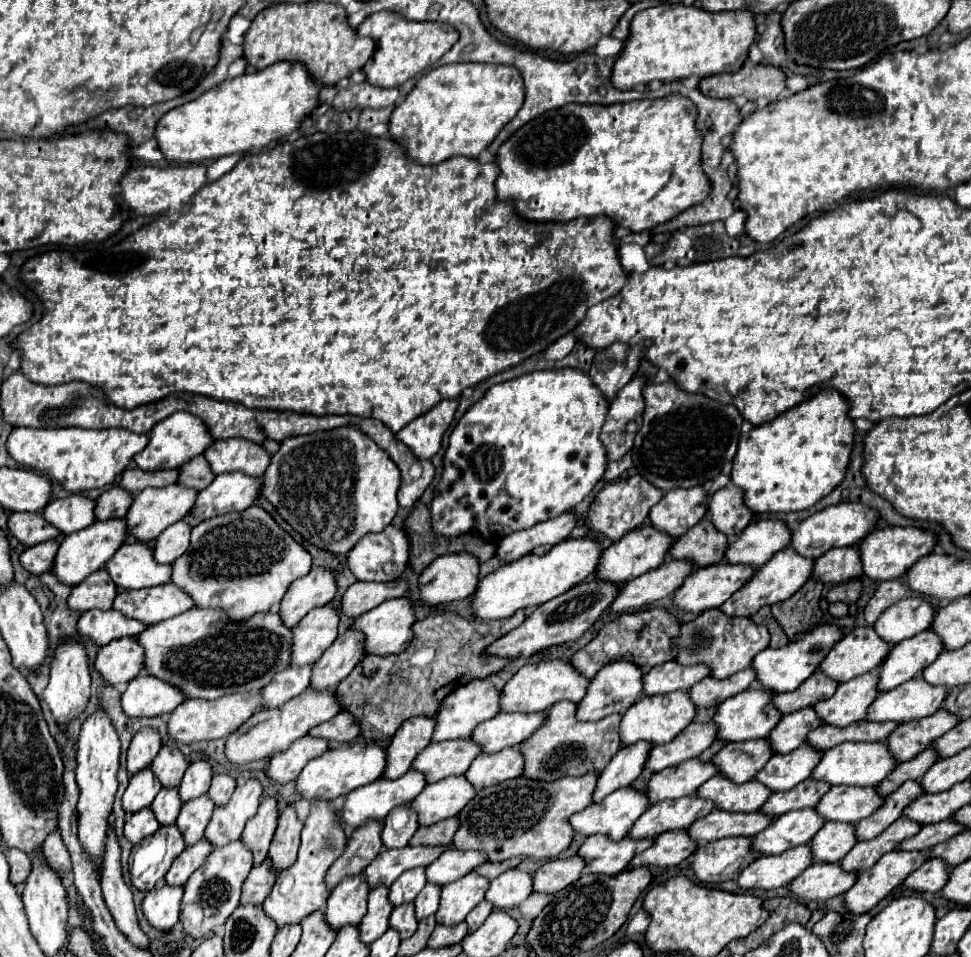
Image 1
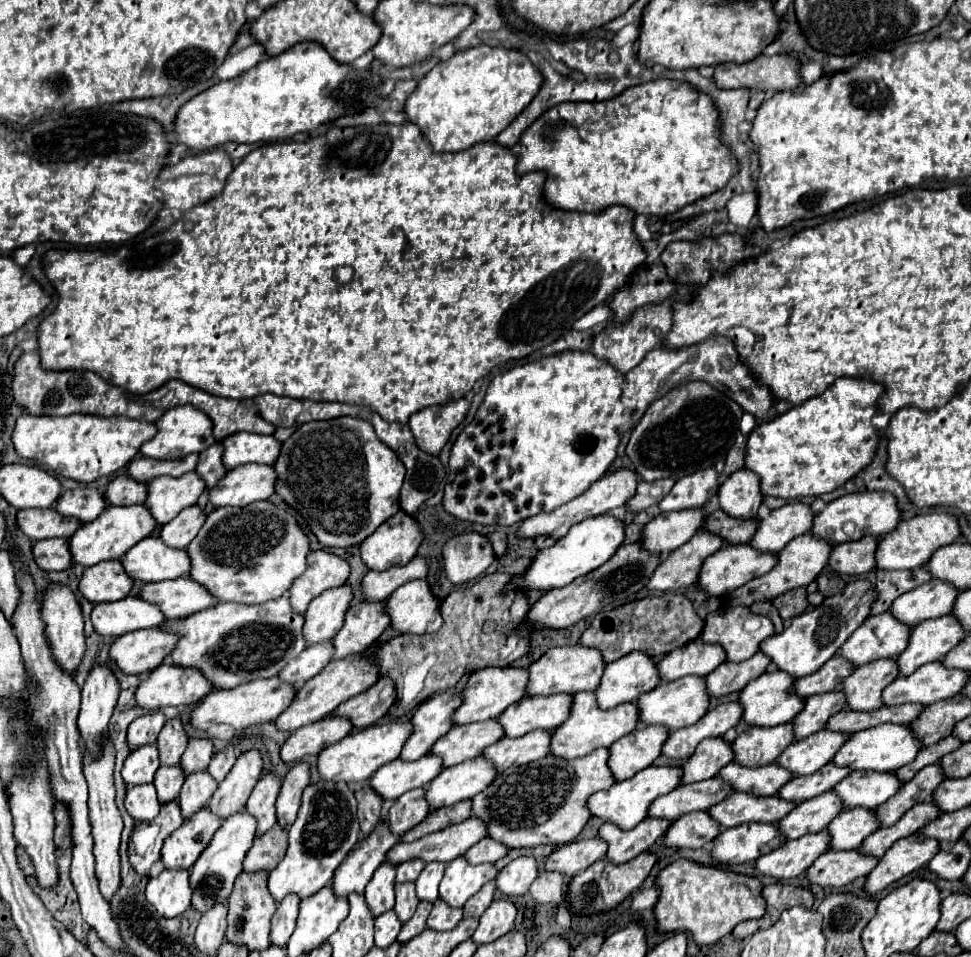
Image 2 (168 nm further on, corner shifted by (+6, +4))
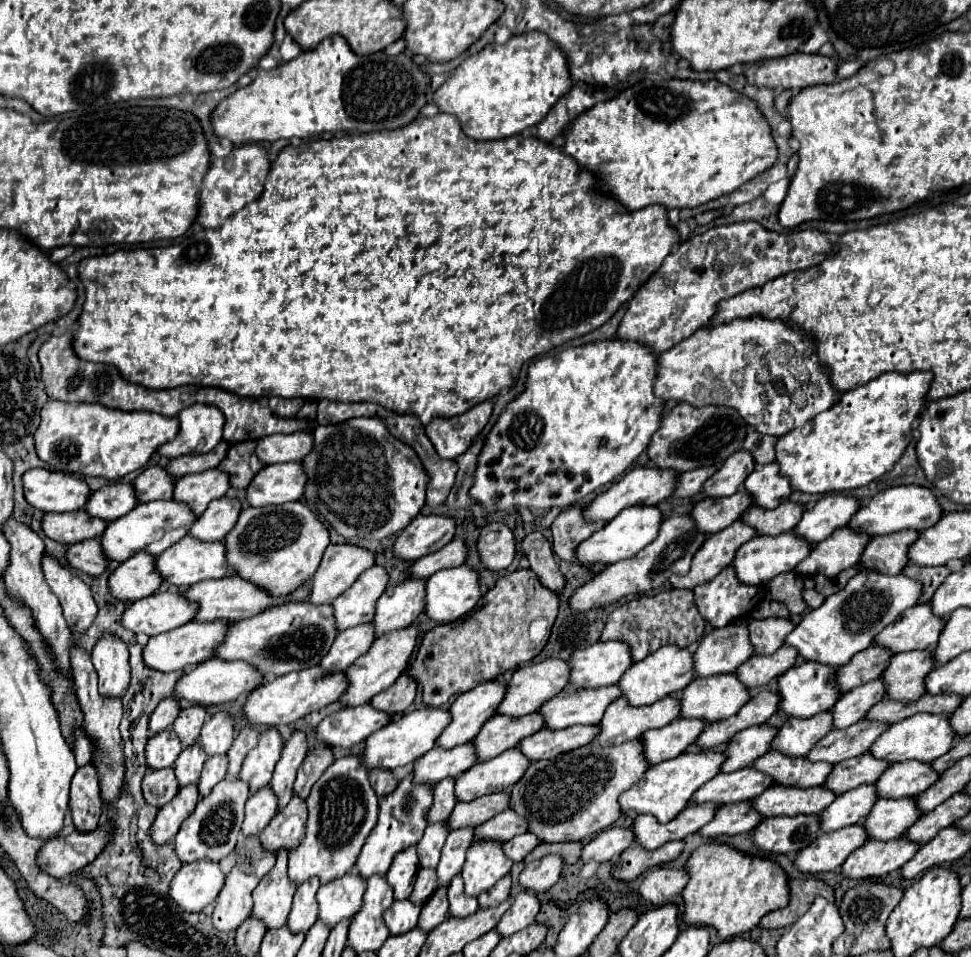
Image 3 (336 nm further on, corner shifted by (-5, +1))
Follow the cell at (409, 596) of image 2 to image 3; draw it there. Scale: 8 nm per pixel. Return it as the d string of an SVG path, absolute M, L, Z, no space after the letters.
M469 565L437 571L427 579L425 613L437 623L449 623L471 611L481 599L479 573Z

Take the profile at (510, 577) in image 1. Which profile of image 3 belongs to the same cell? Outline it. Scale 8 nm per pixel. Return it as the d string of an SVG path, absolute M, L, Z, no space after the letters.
M637 505L621 511L615 519L611 519L601 531L593 533L587 541L583 541L577 547L577 559L583 567L591 567L593 563L617 563L621 559L629 559L635 553L639 553L643 547L647 547L655 537L661 527L663 513L655 505Z

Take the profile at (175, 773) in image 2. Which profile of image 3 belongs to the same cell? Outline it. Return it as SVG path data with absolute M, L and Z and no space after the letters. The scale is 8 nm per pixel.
M195 743L193 747L185 747L175 761L175 775L179 785L185 787L189 783L195 783L201 775L205 761L207 757L205 757L205 751L201 751L199 743Z

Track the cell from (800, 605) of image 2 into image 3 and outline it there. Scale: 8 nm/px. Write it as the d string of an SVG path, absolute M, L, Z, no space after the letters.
M795 571L789 573L781 573L775 579L771 579L771 583L767 585L769 597L775 601L781 601L787 605L787 609L797 615L803 613L807 609L803 597L801 597L801 589L803 589L803 577L797 575Z

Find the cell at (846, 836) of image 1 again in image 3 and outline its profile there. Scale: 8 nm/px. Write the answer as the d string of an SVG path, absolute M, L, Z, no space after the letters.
M915 797L909 799L879 799L865 819L865 829L871 839L897 839L901 837L917 819L921 811L917 811Z

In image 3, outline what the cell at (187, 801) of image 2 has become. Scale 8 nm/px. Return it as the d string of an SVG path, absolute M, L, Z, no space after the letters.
M213 755L213 759L207 759L199 779L201 797L205 797L225 775L227 775L227 755Z

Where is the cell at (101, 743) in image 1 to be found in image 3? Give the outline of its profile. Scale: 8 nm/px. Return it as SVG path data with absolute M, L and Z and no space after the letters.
M101 635L91 651L93 665L99 675L99 693L105 697L121 697L129 685L129 651L115 635Z

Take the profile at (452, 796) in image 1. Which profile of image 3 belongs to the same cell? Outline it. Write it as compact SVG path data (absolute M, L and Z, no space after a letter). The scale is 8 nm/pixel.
M517 747L503 751L495 759L477 761L469 771L457 777L455 795L459 801L473 801L477 797L507 791L521 775L525 775L531 759L527 759Z

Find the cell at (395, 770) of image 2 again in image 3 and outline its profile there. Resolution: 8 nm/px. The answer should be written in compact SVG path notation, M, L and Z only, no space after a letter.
M473 743L457 745L451 749L433 747L413 765L415 783L423 783L423 781L439 783L445 777L457 777L465 773L475 763L477 763L477 753Z

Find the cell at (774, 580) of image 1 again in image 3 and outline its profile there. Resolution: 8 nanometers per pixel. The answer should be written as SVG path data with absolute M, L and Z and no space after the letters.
M841 527L829 539L813 545L811 555L801 561L795 571L801 575L823 573L827 577L835 577L843 569L849 569L861 561L861 553L869 541L871 535Z

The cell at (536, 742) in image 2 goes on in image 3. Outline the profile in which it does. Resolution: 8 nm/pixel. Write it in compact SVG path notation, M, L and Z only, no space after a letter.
M573 725L567 729L541 729L535 735L529 735L521 741L519 749L531 759L553 759L559 753L573 751L581 745L589 745L597 737L597 727L595 725Z

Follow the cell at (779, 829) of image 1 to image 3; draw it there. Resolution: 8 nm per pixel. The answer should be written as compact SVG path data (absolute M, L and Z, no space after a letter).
M861 785L837 795L837 799L821 815L821 831L835 831L847 825L861 823L873 809L875 801L877 795L873 795L873 785Z

